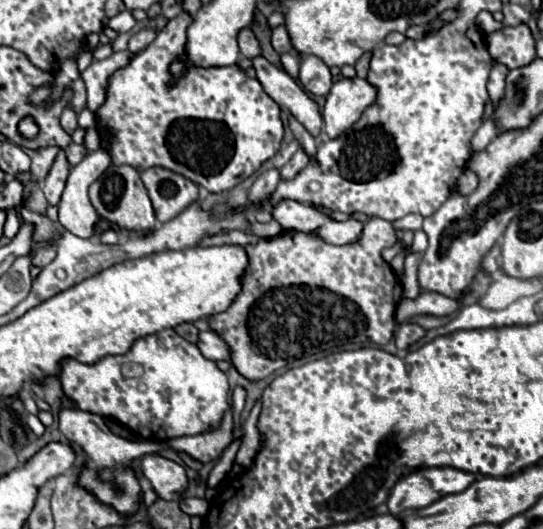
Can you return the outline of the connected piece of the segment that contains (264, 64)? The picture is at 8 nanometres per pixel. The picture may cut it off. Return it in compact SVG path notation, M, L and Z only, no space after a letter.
M264 56L252 58L252 66L256 70L256 78L262 84L264 92L280 106L286 108L312 136L322 132L320 108L316 102L292 80L284 70L270 64Z

